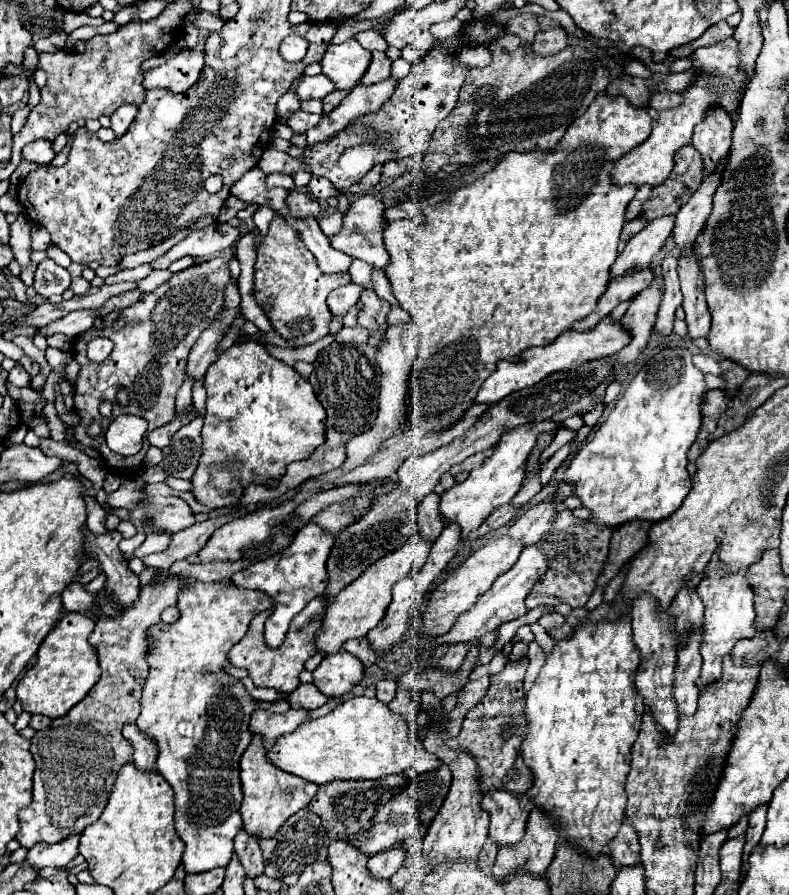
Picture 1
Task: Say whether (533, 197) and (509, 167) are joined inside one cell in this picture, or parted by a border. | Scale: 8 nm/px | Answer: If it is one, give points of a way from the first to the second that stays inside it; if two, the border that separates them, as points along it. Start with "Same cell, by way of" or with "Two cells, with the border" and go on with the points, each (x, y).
Same cell, by way of (524, 181)

